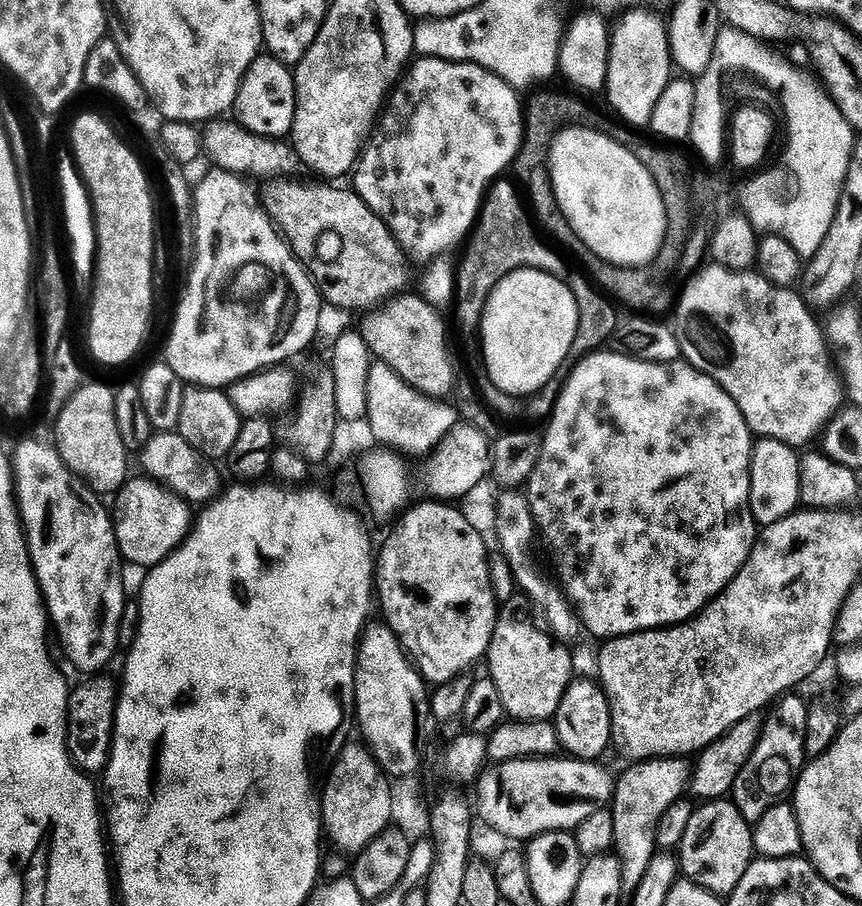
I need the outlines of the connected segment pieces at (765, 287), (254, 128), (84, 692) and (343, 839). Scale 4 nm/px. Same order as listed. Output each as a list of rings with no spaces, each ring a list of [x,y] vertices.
[[[711,267],[697,280],[690,281],[680,296],[674,331],[680,343],[681,357],[699,372],[714,377],[726,394],[734,398],[753,437],[780,440],[793,446],[810,443],[841,411],[844,394],[846,396],[841,373],[832,369],[832,360],[828,357],[830,344],[825,329],[816,325],[813,309],[804,303],[799,291],[772,284],[752,270]]]
[[[257,55],[256,61],[248,67],[244,81],[240,83],[234,105],[235,119],[254,134],[278,140],[291,133],[295,109],[296,77],[293,69],[270,55]]]
[[[96,674],[91,678],[85,679],[88,680],[85,684],[80,684],[71,689],[70,695],[68,697],[68,753],[72,755],[72,760],[76,763],[77,768],[85,774],[93,774],[92,772],[103,773],[108,767],[108,759],[112,757],[112,732],[116,729],[116,702],[118,699],[118,684],[111,680],[108,677],[108,674]]]
[[[367,743],[348,744],[336,756],[328,785],[322,788],[322,828],[344,852],[358,854],[378,834],[387,830],[392,821],[390,777],[376,761]]]

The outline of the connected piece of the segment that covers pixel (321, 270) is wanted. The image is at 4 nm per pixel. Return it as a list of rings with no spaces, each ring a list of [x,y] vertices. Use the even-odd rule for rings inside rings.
[[[272,178],[267,181],[268,184],[264,188],[264,198],[262,194],[262,208],[267,212],[269,219],[272,220],[276,226],[276,231],[288,241],[292,252],[296,256],[297,260],[303,264],[304,269],[308,271],[308,275],[316,281],[320,295],[329,305],[334,307],[343,308],[345,310],[353,310],[352,308],[364,308],[363,310],[369,309],[371,306],[379,305],[382,301],[387,298],[391,298],[397,294],[403,293],[404,288],[408,284],[408,264],[409,261],[406,259],[405,254],[401,251],[398,246],[396,239],[392,237],[392,231],[389,230],[384,223],[382,218],[378,218],[374,214],[374,210],[370,210],[370,206],[366,206],[366,202],[362,202],[362,198],[354,190],[348,192],[344,188],[327,188],[327,183],[316,182],[320,184],[303,184],[300,180],[288,180],[292,178]]]

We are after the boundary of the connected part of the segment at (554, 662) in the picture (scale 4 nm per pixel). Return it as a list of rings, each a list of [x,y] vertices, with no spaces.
[[[516,596],[505,604],[503,601],[486,655],[486,672],[497,684],[504,711],[513,721],[551,721],[562,702],[562,694],[566,694],[574,679],[572,656],[567,643],[557,640],[551,631],[540,629],[520,613],[527,608],[528,600],[524,596]]]

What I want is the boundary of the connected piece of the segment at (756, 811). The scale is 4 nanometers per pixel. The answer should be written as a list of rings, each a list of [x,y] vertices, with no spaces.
[[[781,699],[768,720],[763,721],[758,746],[736,779],[734,805],[750,822],[760,820],[768,810],[787,797],[784,796],[787,792],[789,795],[793,791],[798,769],[806,760],[804,742],[809,731],[810,711],[802,701],[788,699]]]

